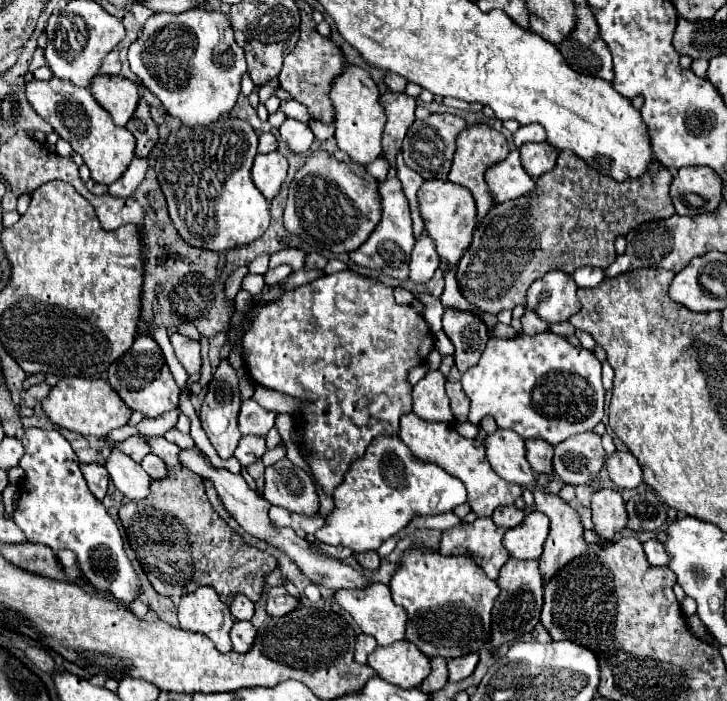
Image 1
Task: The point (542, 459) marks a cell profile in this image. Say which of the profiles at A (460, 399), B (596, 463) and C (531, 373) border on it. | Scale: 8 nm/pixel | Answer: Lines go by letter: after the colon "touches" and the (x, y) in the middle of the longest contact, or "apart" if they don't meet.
A: apart
B: touches (552, 462)
C: touches (541, 439)

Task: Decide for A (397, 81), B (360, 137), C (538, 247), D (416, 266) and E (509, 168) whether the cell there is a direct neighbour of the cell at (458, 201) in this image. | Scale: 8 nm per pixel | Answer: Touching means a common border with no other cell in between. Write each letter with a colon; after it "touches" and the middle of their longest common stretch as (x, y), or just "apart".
A: apart
B: apart
C: touches (469, 245)
D: touches (435, 247)
E: apart

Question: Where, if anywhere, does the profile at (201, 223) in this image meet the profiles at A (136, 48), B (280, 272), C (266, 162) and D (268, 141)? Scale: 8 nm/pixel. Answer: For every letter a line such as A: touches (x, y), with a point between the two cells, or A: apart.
A: touches (204, 126)
B: apart
C: touches (254, 183)
D: touches (257, 144)

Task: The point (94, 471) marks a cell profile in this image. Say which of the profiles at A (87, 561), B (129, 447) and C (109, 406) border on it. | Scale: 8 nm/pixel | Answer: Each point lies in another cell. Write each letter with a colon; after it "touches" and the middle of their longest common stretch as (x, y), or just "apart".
A: touches (87, 484)
B: apart
C: apart

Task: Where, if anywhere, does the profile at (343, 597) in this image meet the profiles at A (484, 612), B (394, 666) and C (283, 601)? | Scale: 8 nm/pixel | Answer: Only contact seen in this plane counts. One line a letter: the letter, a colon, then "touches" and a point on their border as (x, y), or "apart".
A: touches (402, 607)
B: touches (391, 643)
C: apart

